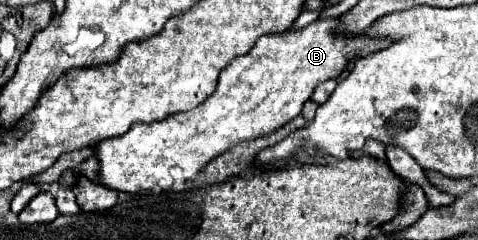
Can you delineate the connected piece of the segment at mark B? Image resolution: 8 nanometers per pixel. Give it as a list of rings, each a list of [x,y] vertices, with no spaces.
[[[316,20],[310,26],[296,32],[286,30],[282,34],[262,36],[252,48],[252,52],[238,56],[236,60],[232,60],[232,64],[228,64],[228,68],[224,68],[216,92],[212,92],[198,108],[192,108],[188,112],[178,112],[176,116],[168,116],[168,120],[160,120],[156,124],[134,124],[124,136],[102,140],[96,146],[98,160],[100,160],[100,182],[118,192],[140,192],[140,190],[152,190],[156,186],[160,190],[170,190],[178,180],[190,182],[198,178],[204,166],[216,156],[232,150],[240,142],[250,142],[260,136],[268,136],[274,130],[282,128],[292,118],[296,118],[304,102],[310,100],[314,88],[320,82],[336,78],[346,68],[348,58],[366,56],[368,52],[376,52],[390,44],[386,38],[366,40],[364,32],[360,32],[356,38],[340,40],[332,36],[334,28],[336,28],[336,20],[326,20],[326,22]]]

